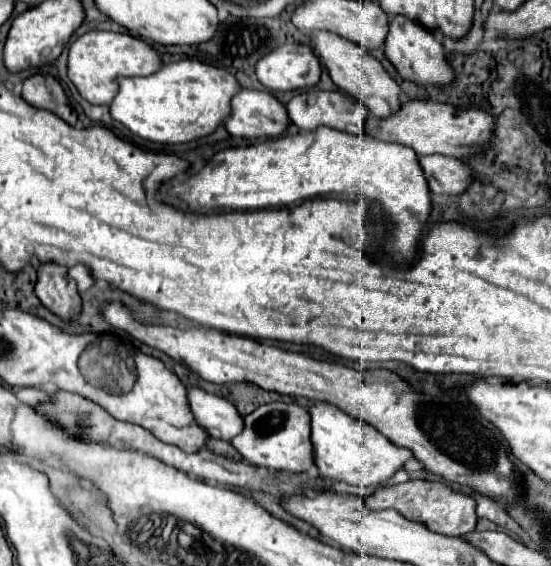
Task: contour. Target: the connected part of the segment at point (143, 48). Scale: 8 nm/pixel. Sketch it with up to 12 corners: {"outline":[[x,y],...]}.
{"outline":[[93,30],[69,46],[67,76],[109,104],[119,76],[149,76],[161,58],[129,34]]}

